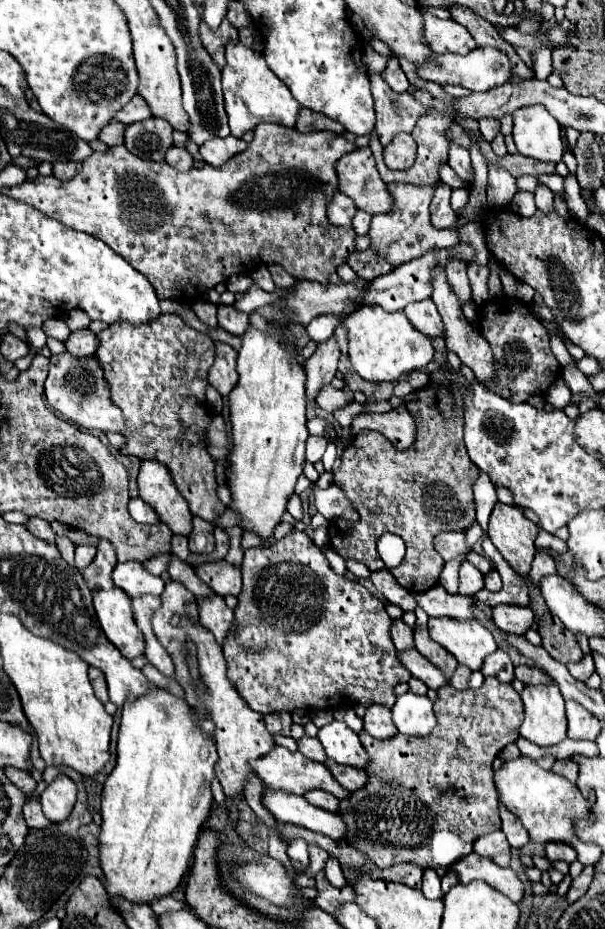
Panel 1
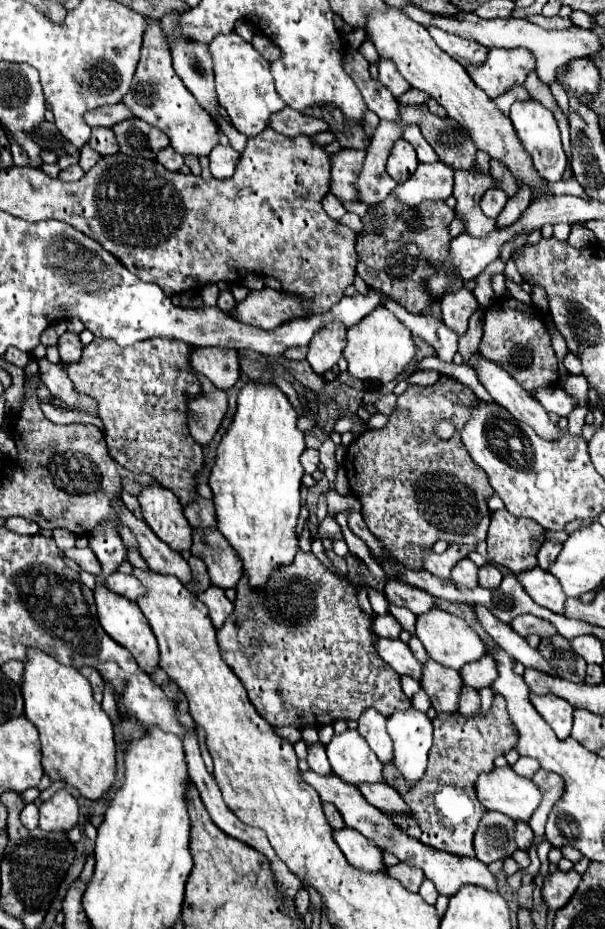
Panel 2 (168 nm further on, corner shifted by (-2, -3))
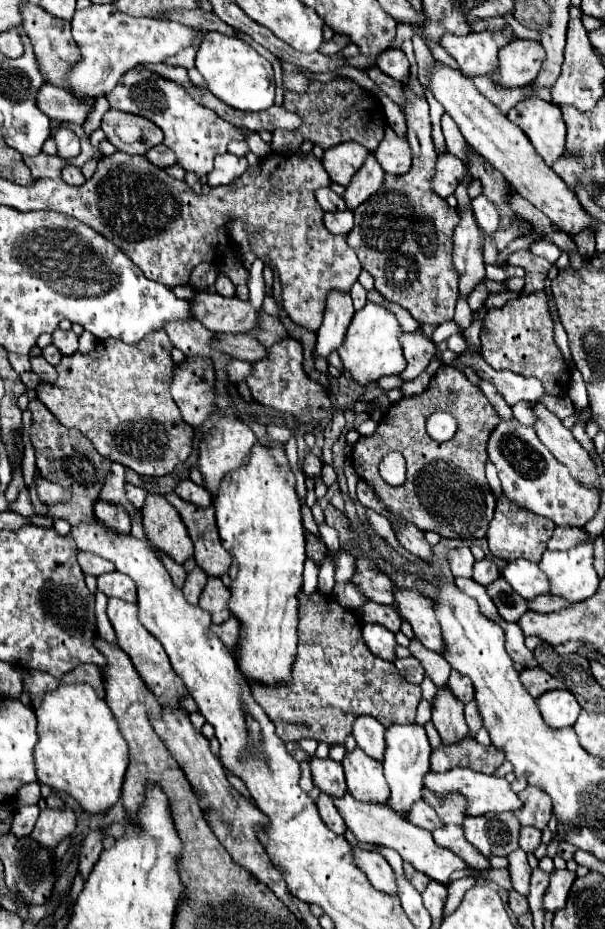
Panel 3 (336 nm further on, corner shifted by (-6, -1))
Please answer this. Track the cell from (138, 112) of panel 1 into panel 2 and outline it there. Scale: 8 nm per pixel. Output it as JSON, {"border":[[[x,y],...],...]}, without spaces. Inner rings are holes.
{"border":[[[115,103],[115,105],[103,105],[99,109],[91,109],[91,113],[87,113],[85,121],[87,121],[87,125],[93,125],[93,127],[111,127],[129,117],[133,117],[131,111],[123,103]]]}

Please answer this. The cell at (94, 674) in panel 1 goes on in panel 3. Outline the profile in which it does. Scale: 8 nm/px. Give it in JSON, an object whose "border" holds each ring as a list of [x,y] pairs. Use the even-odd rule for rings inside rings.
{"border":[[[79,665],[63,677],[63,683],[77,683],[77,681],[89,683],[101,699],[105,697],[105,683],[103,683],[101,667],[97,667],[97,665]]]}

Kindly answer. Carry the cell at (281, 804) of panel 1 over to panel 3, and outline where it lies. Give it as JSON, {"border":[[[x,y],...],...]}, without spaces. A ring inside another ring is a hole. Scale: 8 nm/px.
{"border":[[[351,845],[351,851],[355,865],[367,875],[367,879],[371,881],[371,885],[375,885],[375,889],[385,893],[397,893],[393,869],[383,855],[379,855],[377,851],[361,849],[357,845]]]}

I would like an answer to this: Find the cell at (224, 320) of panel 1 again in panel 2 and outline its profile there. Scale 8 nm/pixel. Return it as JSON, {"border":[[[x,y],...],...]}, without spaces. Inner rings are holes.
{"border":[[[223,289],[223,291],[219,293],[217,307],[219,307],[219,309],[223,309],[225,313],[229,313],[229,311],[235,307],[235,299],[233,299],[233,295],[231,295],[231,291],[229,291],[229,289]]]}

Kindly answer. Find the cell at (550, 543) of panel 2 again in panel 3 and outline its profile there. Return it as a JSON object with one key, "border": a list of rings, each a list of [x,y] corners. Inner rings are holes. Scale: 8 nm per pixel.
{"border":[[[555,527],[553,537],[547,543],[549,551],[567,551],[571,545],[581,543],[583,539],[587,539],[589,535],[583,529],[575,529],[575,527]]]}

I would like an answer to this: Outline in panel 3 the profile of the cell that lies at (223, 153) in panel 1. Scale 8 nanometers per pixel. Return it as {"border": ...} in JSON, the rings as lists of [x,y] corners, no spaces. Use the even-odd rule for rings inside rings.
{"border":[[[223,153],[215,157],[215,169],[207,175],[207,183],[211,187],[215,185],[227,185],[233,179],[237,179],[247,169],[245,157],[235,157],[231,153]]]}

